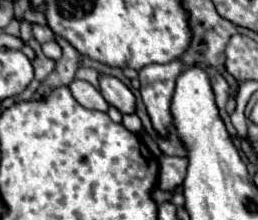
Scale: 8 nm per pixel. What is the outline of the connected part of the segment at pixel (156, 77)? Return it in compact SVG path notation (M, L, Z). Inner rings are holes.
M173 60L169 64L151 64L139 70L141 98L147 106L153 130L161 138L167 138L173 128L171 98L175 90L175 80L183 70L185 66L181 60Z

